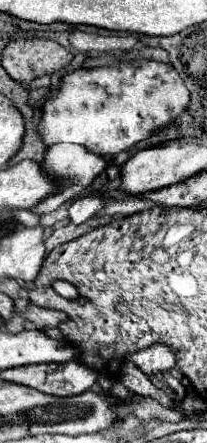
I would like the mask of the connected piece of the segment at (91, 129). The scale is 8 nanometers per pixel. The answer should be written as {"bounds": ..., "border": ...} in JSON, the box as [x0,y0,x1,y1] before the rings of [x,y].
{"bounds":[39,61,189,155],"border":[[[131,61],[119,63],[113,67],[99,67],[99,69],[81,69],[67,77],[63,77],[57,91],[49,93],[47,103],[43,105],[39,135],[43,143],[77,143],[97,155],[115,155],[135,147],[139,141],[151,137],[159,127],[169,125],[177,115],[187,111],[189,105],[189,91],[179,77],[179,73],[165,63],[155,61]]]}

